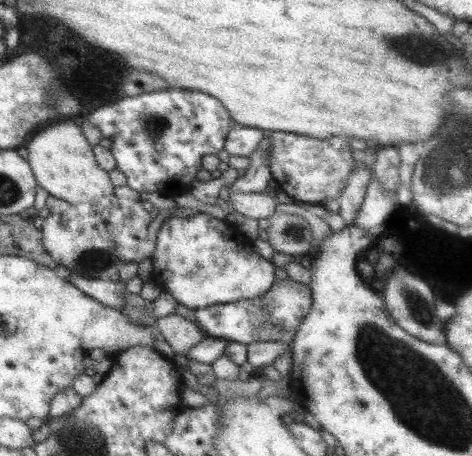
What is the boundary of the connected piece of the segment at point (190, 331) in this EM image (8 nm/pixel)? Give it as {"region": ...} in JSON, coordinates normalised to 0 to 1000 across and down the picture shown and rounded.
{"region":[[[375,689],[333,697],[326,719],[341,730],[350,750],[369,770],[377,789],[403,768],[426,741],[439,737],[415,706],[392,702]]]}

